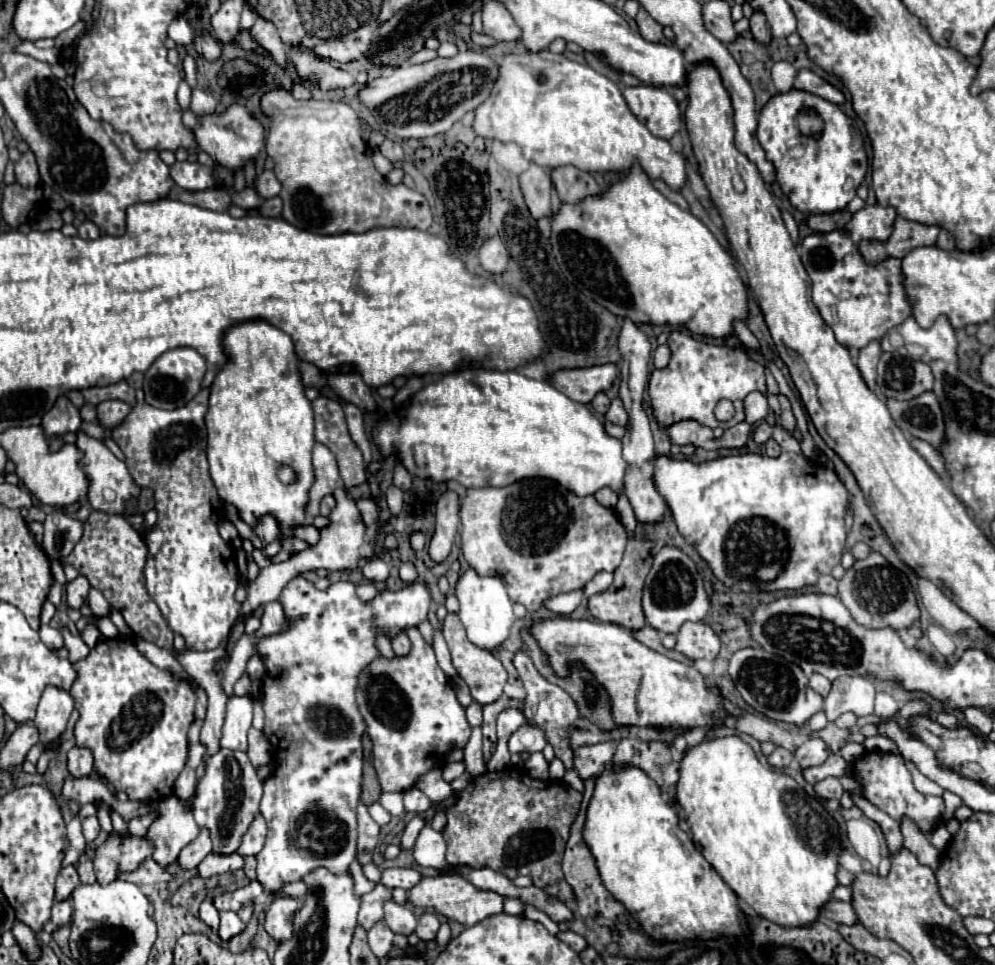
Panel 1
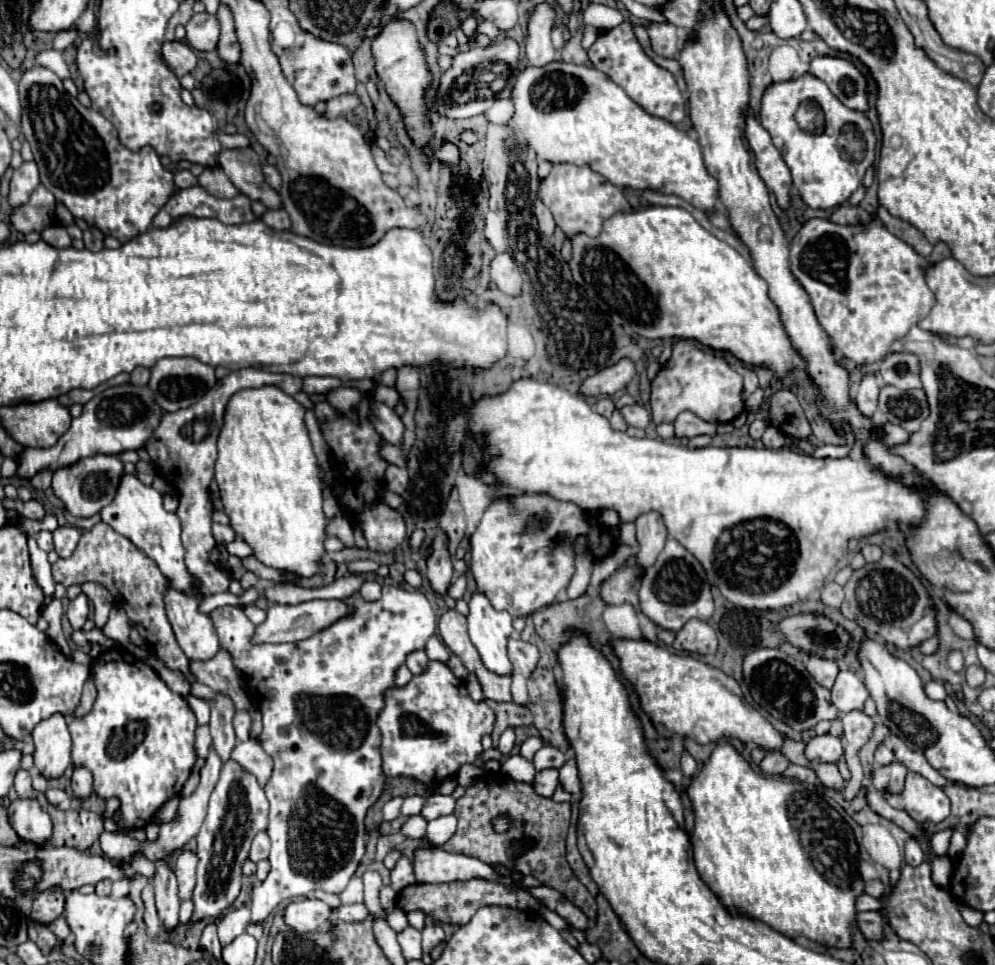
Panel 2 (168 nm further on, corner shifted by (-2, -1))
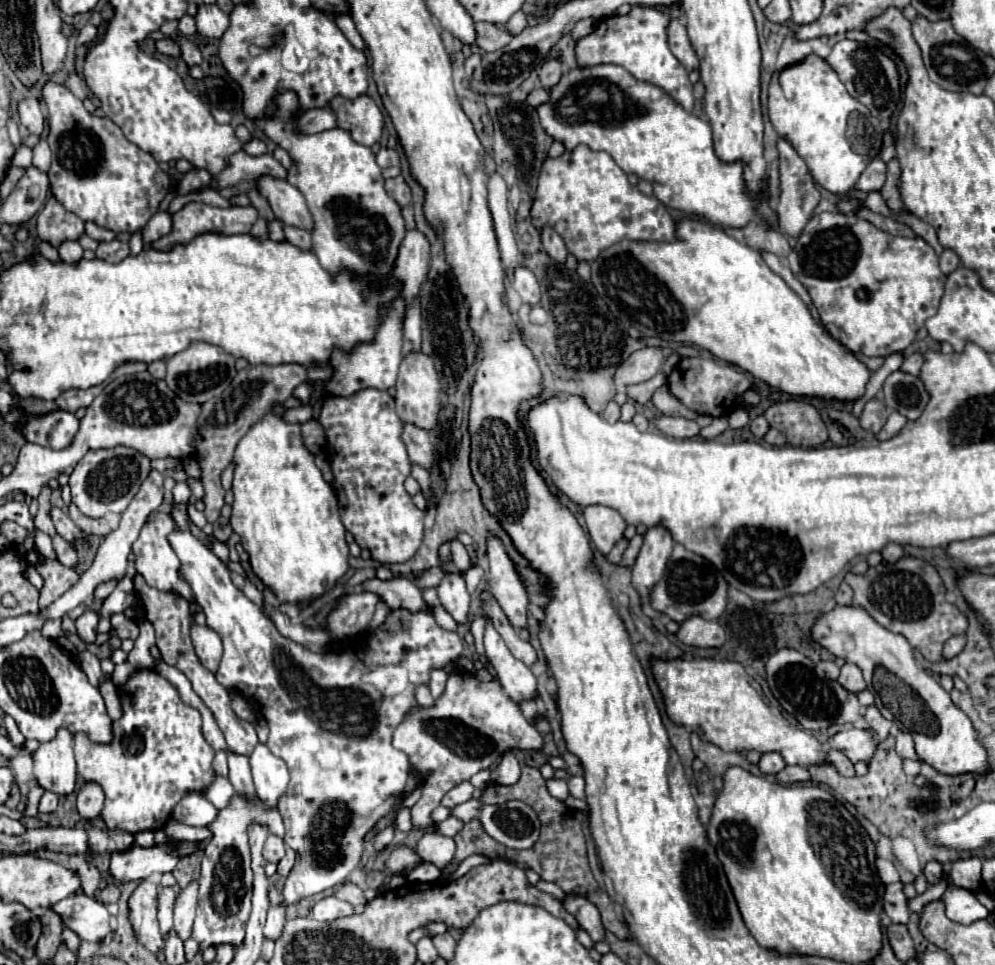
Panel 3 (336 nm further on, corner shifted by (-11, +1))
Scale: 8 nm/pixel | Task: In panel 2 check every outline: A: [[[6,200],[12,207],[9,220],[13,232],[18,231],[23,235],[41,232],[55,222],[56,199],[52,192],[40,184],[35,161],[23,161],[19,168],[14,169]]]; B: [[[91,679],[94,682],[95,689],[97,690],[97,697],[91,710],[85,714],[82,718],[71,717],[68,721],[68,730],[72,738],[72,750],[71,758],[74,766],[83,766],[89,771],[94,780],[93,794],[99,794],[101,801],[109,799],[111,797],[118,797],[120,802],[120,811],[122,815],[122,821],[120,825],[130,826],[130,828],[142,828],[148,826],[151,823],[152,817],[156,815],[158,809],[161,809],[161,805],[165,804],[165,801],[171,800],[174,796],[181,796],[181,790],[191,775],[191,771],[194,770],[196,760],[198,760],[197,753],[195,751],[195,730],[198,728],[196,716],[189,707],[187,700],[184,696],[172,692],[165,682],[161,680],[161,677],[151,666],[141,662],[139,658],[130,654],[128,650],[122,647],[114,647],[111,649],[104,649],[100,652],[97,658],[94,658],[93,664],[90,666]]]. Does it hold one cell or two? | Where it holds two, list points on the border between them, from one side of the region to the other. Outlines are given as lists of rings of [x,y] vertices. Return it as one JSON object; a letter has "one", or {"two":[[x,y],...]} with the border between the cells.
{"A":{"two":[[39,182],[24,203],[12,207]]},"B":"one"}

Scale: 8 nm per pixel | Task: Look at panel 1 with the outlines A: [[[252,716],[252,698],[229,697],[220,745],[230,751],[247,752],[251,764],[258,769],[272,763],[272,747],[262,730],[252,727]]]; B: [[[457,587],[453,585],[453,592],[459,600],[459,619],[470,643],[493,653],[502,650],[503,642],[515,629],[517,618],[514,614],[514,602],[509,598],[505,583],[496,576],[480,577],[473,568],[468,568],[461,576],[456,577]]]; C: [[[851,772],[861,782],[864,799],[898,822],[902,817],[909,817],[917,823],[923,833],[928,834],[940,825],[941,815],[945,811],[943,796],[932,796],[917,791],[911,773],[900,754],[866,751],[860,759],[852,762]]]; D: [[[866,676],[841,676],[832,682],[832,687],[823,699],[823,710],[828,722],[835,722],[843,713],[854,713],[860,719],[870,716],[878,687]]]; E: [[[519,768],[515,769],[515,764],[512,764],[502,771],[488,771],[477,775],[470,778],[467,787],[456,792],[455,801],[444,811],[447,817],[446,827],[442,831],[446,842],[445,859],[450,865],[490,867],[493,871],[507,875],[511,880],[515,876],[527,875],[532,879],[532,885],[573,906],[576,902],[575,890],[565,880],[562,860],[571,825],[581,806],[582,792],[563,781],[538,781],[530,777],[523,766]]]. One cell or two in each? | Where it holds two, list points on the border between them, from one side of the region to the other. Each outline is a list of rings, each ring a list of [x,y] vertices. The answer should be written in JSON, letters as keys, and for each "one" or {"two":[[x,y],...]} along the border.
{"A":{"two":[[251,725],[247,731],[246,751]]},"B":"one","C":"one","D":"one","E":"one"}

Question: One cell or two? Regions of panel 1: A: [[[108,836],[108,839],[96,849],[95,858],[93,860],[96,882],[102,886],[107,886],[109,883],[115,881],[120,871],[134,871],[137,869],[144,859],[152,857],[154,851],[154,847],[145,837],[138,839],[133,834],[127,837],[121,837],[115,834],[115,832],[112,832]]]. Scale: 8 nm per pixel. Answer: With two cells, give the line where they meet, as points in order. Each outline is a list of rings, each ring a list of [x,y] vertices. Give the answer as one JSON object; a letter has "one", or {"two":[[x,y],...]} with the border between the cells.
{"A":"one"}

